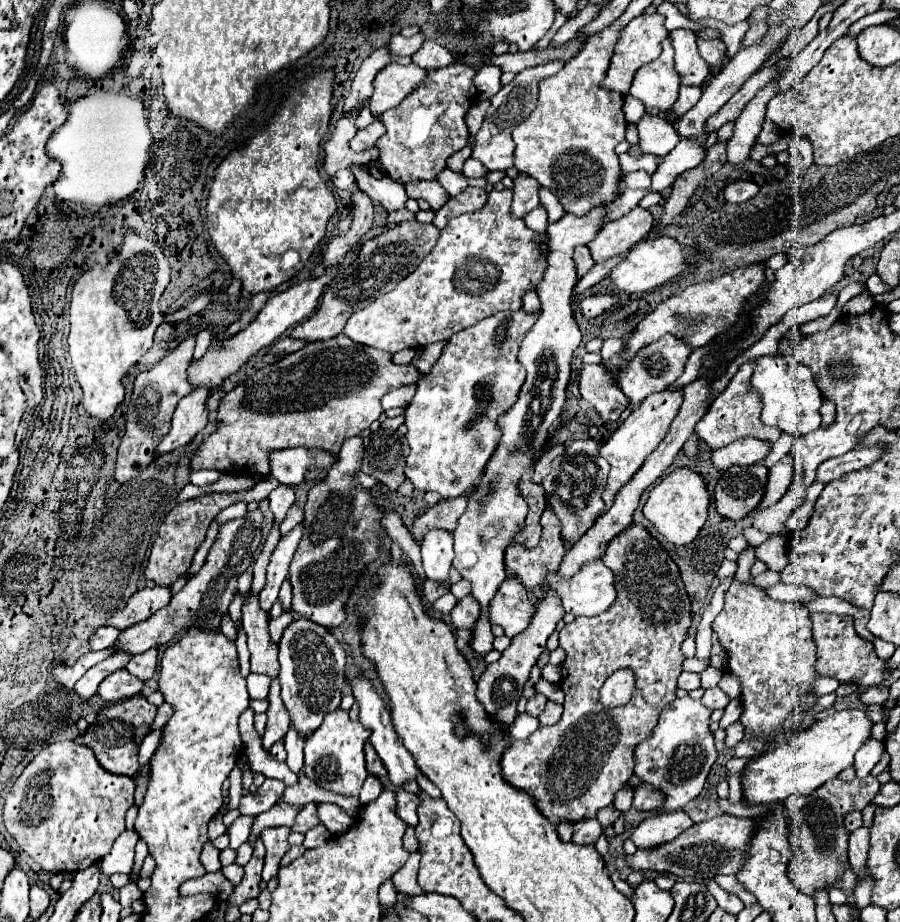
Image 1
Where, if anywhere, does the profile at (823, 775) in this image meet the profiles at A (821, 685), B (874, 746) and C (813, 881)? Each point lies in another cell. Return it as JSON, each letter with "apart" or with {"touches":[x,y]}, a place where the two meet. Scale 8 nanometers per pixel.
{"A":"apart","B":{"touches":[857,750]},"C":{"touches":[810,793]}}

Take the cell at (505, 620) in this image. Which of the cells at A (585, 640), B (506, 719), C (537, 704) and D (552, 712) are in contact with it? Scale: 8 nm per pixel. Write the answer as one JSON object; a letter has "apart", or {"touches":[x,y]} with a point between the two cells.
{"A":"apart","B":{"touches":[529,622]},"C":"apart","D":"apart"}

